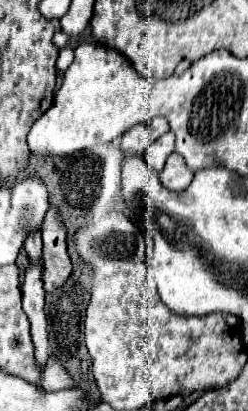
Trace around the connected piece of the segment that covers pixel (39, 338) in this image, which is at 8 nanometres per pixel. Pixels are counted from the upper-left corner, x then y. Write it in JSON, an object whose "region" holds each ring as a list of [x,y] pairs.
{"region":[[[28,259],[26,275],[24,275],[24,283],[22,283],[24,311],[32,325],[32,337],[34,337],[34,345],[36,345],[38,363],[46,363],[46,359],[48,359],[48,323],[46,323],[46,315],[44,315],[46,291],[42,285],[42,271],[44,271],[42,261],[34,263],[32,259]]]}

